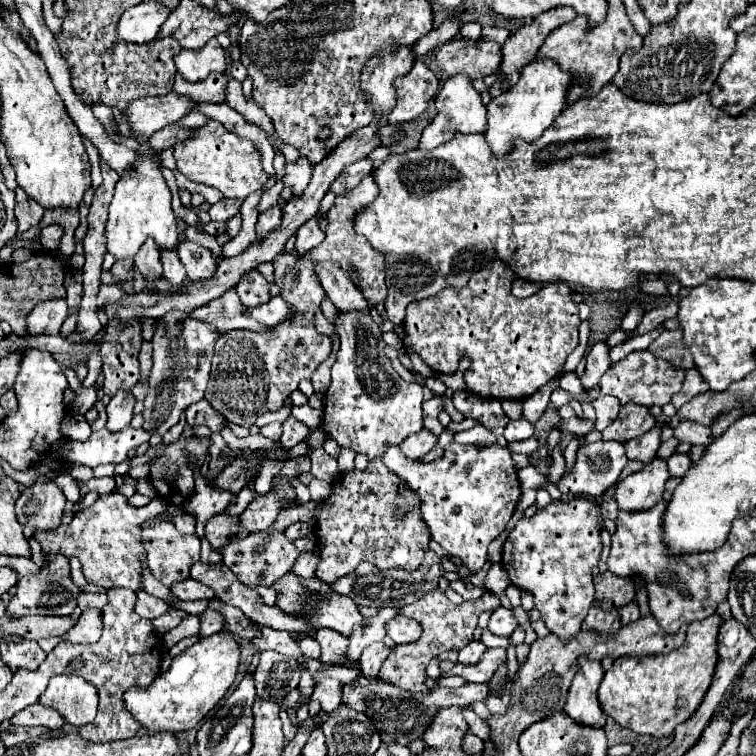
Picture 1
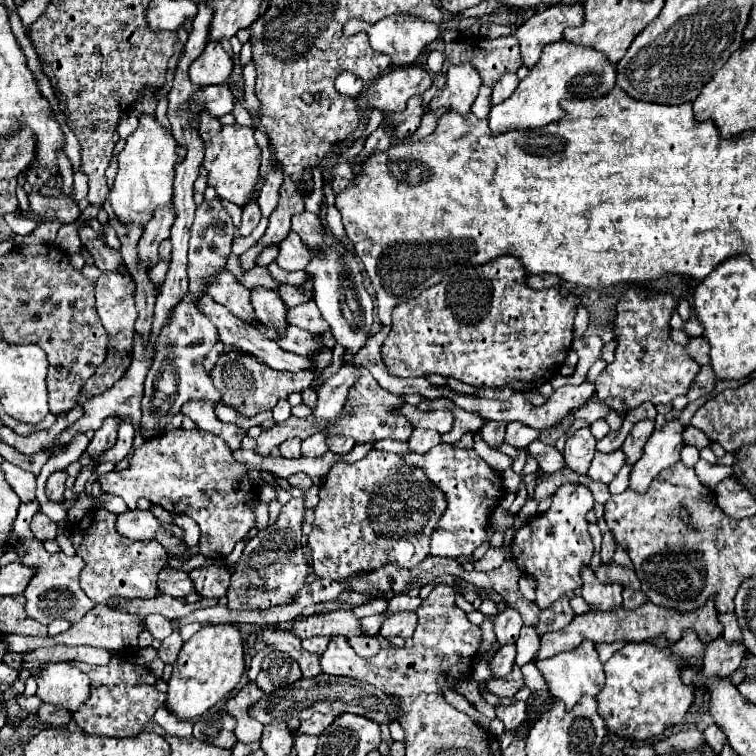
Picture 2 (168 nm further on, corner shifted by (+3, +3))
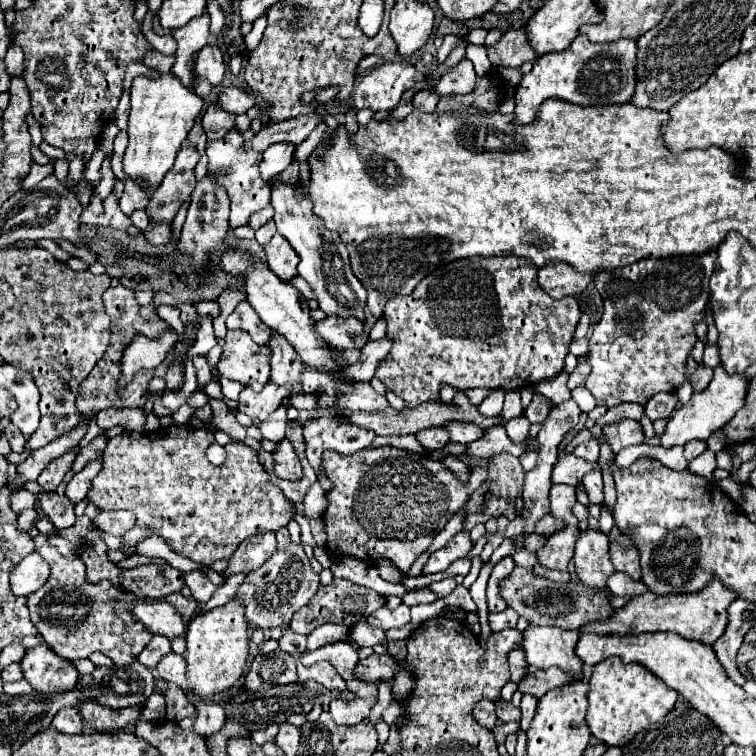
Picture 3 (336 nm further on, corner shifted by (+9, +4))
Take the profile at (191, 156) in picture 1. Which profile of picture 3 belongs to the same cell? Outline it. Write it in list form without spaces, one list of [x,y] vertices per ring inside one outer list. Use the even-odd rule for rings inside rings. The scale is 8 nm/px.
[[[231,130],[227,136],[223,136],[223,138],[215,140],[215,142],[207,142],[207,158],[209,158],[209,174],[217,176],[219,184],[223,184],[227,188],[227,192],[229,192],[229,200],[231,200],[229,224],[231,224],[231,228],[245,226],[249,222],[251,214],[263,210],[269,204],[271,188],[259,176],[261,154],[253,152],[253,150],[243,150],[241,134],[237,130]]]

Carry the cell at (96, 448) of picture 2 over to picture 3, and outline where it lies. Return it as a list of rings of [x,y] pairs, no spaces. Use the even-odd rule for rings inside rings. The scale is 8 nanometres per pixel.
[[[101,458],[89,462],[85,466],[85,470],[81,470],[79,474],[73,476],[73,480],[67,484],[67,492],[65,492],[65,496],[71,500],[71,504],[77,504],[87,496],[91,480],[99,474],[99,470],[101,470]]]

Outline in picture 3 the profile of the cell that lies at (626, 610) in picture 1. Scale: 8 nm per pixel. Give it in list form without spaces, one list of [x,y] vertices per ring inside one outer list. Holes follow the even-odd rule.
[[[615,572],[613,576],[609,576],[607,588],[611,590],[613,596],[639,596],[639,594],[645,594],[649,590],[641,580],[633,582],[629,578],[629,574],[623,574],[623,572]]]

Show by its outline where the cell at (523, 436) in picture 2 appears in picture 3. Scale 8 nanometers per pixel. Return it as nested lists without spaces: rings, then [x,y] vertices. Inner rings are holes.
[[[521,414],[517,418],[511,418],[507,424],[505,424],[505,430],[511,438],[511,442],[523,442],[527,436],[529,436],[529,420]]]

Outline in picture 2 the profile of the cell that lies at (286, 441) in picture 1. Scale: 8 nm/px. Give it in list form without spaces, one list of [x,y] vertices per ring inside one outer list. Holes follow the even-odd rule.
[[[291,437],[291,439],[283,441],[283,443],[279,445],[279,451],[281,451],[281,455],[287,457],[287,459],[297,459],[297,457],[301,457],[301,439],[299,439],[299,437]]]

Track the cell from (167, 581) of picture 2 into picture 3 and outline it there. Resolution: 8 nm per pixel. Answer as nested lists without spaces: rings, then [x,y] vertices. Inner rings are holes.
[[[145,564],[121,574],[121,586],[133,592],[137,598],[163,598],[179,592],[183,582],[183,572],[171,568],[169,564]]]

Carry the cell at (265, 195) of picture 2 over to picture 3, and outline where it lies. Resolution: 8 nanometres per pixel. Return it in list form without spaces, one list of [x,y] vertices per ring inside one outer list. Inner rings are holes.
[[[279,142],[279,144],[273,144],[269,146],[265,152],[263,152],[263,162],[259,166],[259,172],[261,172],[261,178],[265,182],[271,180],[271,176],[275,174],[281,174],[291,162],[293,162],[293,156],[295,156],[295,144],[289,144],[289,142]]]

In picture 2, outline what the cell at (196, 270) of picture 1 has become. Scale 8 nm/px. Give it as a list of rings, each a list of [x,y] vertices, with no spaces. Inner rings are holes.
[[[227,269],[219,271],[219,279],[215,279],[211,287],[207,287],[207,295],[225,305],[235,317],[243,319],[245,323],[255,321],[255,313],[249,303],[249,289],[243,287]]]

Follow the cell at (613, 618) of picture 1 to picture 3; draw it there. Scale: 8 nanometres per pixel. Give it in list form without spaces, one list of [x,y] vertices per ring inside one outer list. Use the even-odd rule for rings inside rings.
[[[589,528],[581,532],[573,560],[577,578],[585,586],[605,588],[605,580],[615,572],[615,566],[609,558],[609,538],[599,530]]]

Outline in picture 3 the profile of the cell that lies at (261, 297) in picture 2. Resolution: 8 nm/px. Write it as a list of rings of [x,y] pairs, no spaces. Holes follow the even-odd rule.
[[[273,332],[273,340],[269,342],[269,348],[273,352],[271,356],[271,376],[269,380],[277,386],[285,386],[285,390],[289,390],[287,400],[291,396],[303,394],[301,390],[301,370],[305,370],[301,358],[297,358],[297,352],[293,350],[293,346],[289,346],[289,342],[285,338],[281,338],[281,334]]]

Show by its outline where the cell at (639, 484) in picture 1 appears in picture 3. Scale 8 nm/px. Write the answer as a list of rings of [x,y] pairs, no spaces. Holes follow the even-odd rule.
[[[717,366],[715,376],[707,386],[707,390],[695,392],[687,404],[683,404],[679,410],[673,412],[673,416],[667,422],[665,434],[661,436],[661,444],[669,448],[675,444],[685,444],[689,440],[707,440],[715,430],[725,426],[745,404],[747,388],[749,388],[749,378],[745,374],[729,376],[725,374],[725,370],[721,370],[721,366]]]

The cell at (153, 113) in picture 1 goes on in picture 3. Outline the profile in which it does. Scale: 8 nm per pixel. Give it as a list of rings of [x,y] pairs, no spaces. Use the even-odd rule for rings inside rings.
[[[225,88],[219,92],[219,104],[231,114],[245,114],[249,108],[255,106],[255,98],[241,88]]]

